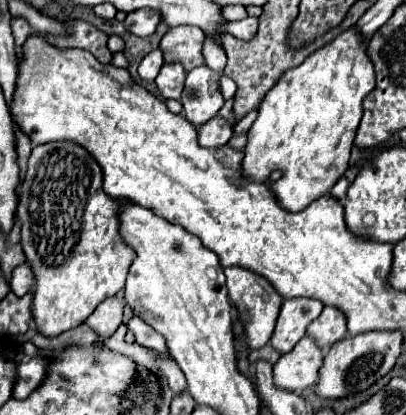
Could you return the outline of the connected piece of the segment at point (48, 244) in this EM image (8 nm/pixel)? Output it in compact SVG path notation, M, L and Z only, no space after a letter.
M68 141L34 147L20 191L16 215L22 223L22 249L36 277L32 317L38 333L56 337L82 325L104 299L114 297L124 287L128 267L136 253L118 235L118 203L104 195L100 167L84 147Z

